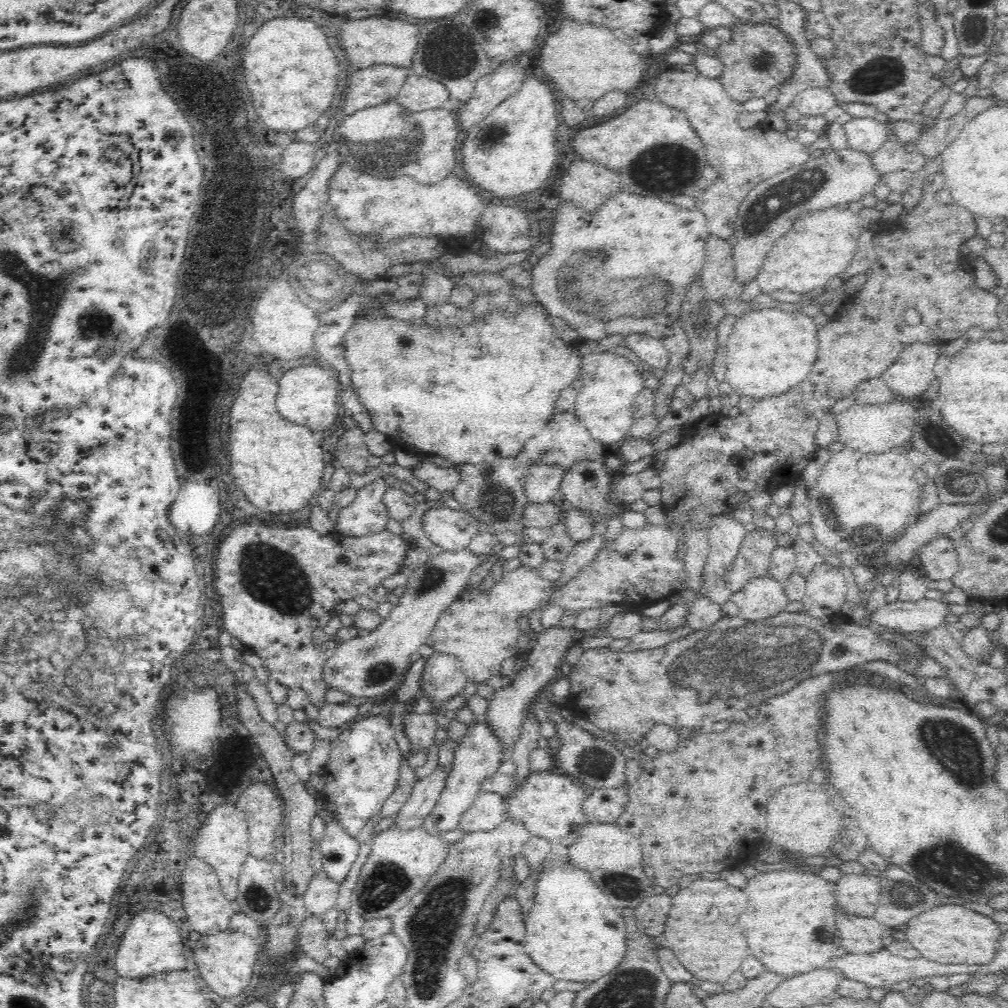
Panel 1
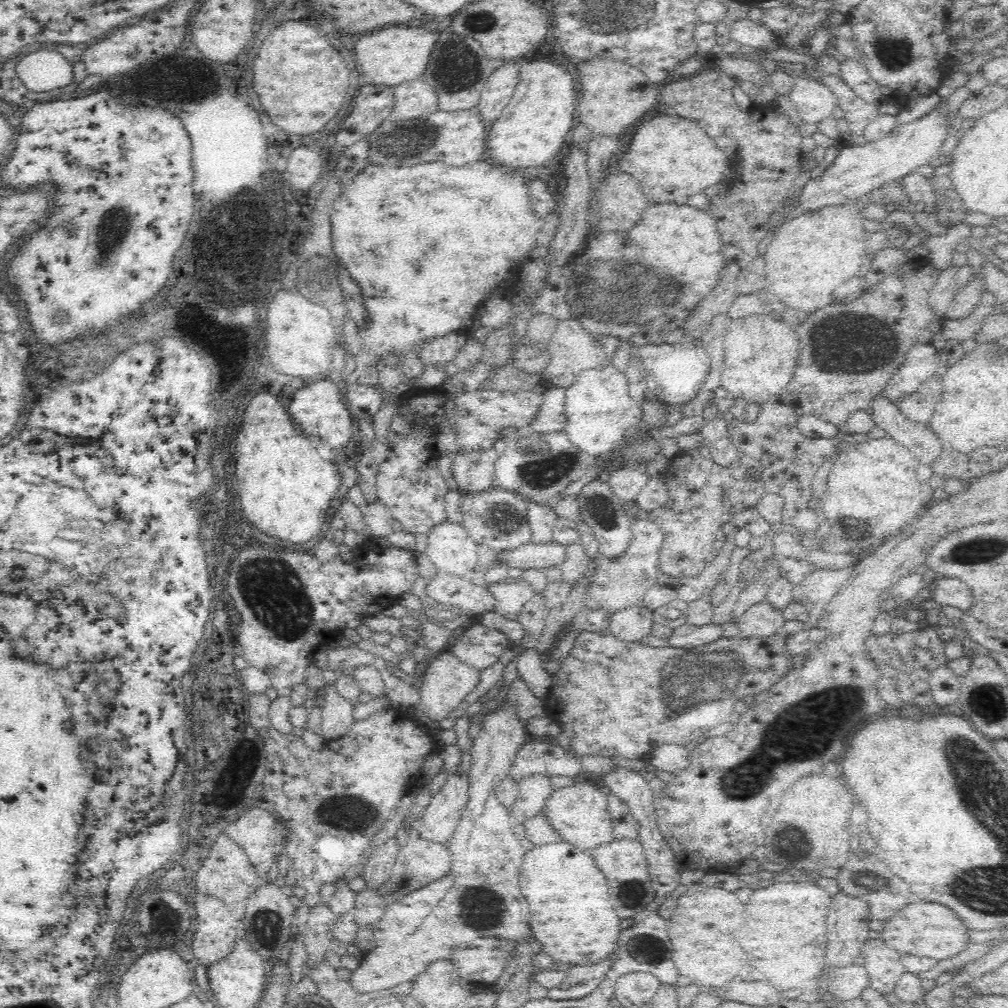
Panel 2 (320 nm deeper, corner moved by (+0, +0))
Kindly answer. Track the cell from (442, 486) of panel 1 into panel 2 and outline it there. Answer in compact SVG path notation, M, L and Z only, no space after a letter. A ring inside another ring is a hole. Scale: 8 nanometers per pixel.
M493 448L456 454L452 462L452 474L459 491L476 493L496 488L495 462L500 455Z

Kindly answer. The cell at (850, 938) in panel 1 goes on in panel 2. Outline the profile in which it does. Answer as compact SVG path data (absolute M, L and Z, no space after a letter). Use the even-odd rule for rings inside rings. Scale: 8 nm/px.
M868 940L862 950L864 966L870 972L869 987L878 990L880 994L888 996L894 993L896 984L906 973L901 964L901 954L894 948L884 946L882 940Z

